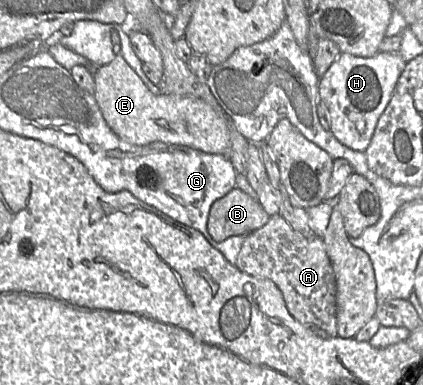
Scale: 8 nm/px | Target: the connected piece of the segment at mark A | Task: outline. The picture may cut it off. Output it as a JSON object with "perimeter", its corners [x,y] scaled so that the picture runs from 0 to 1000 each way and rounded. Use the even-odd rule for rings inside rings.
{"perimeter":[[[657,553],[638,561],[619,590],[579,613],[553,688],[577,709],[641,727],[664,756],[688,821],[704,836],[749,855],[759,868],[797,875],[794,719],[771,657],[764,621],[752,613],[721,616],[697,600]]]}

